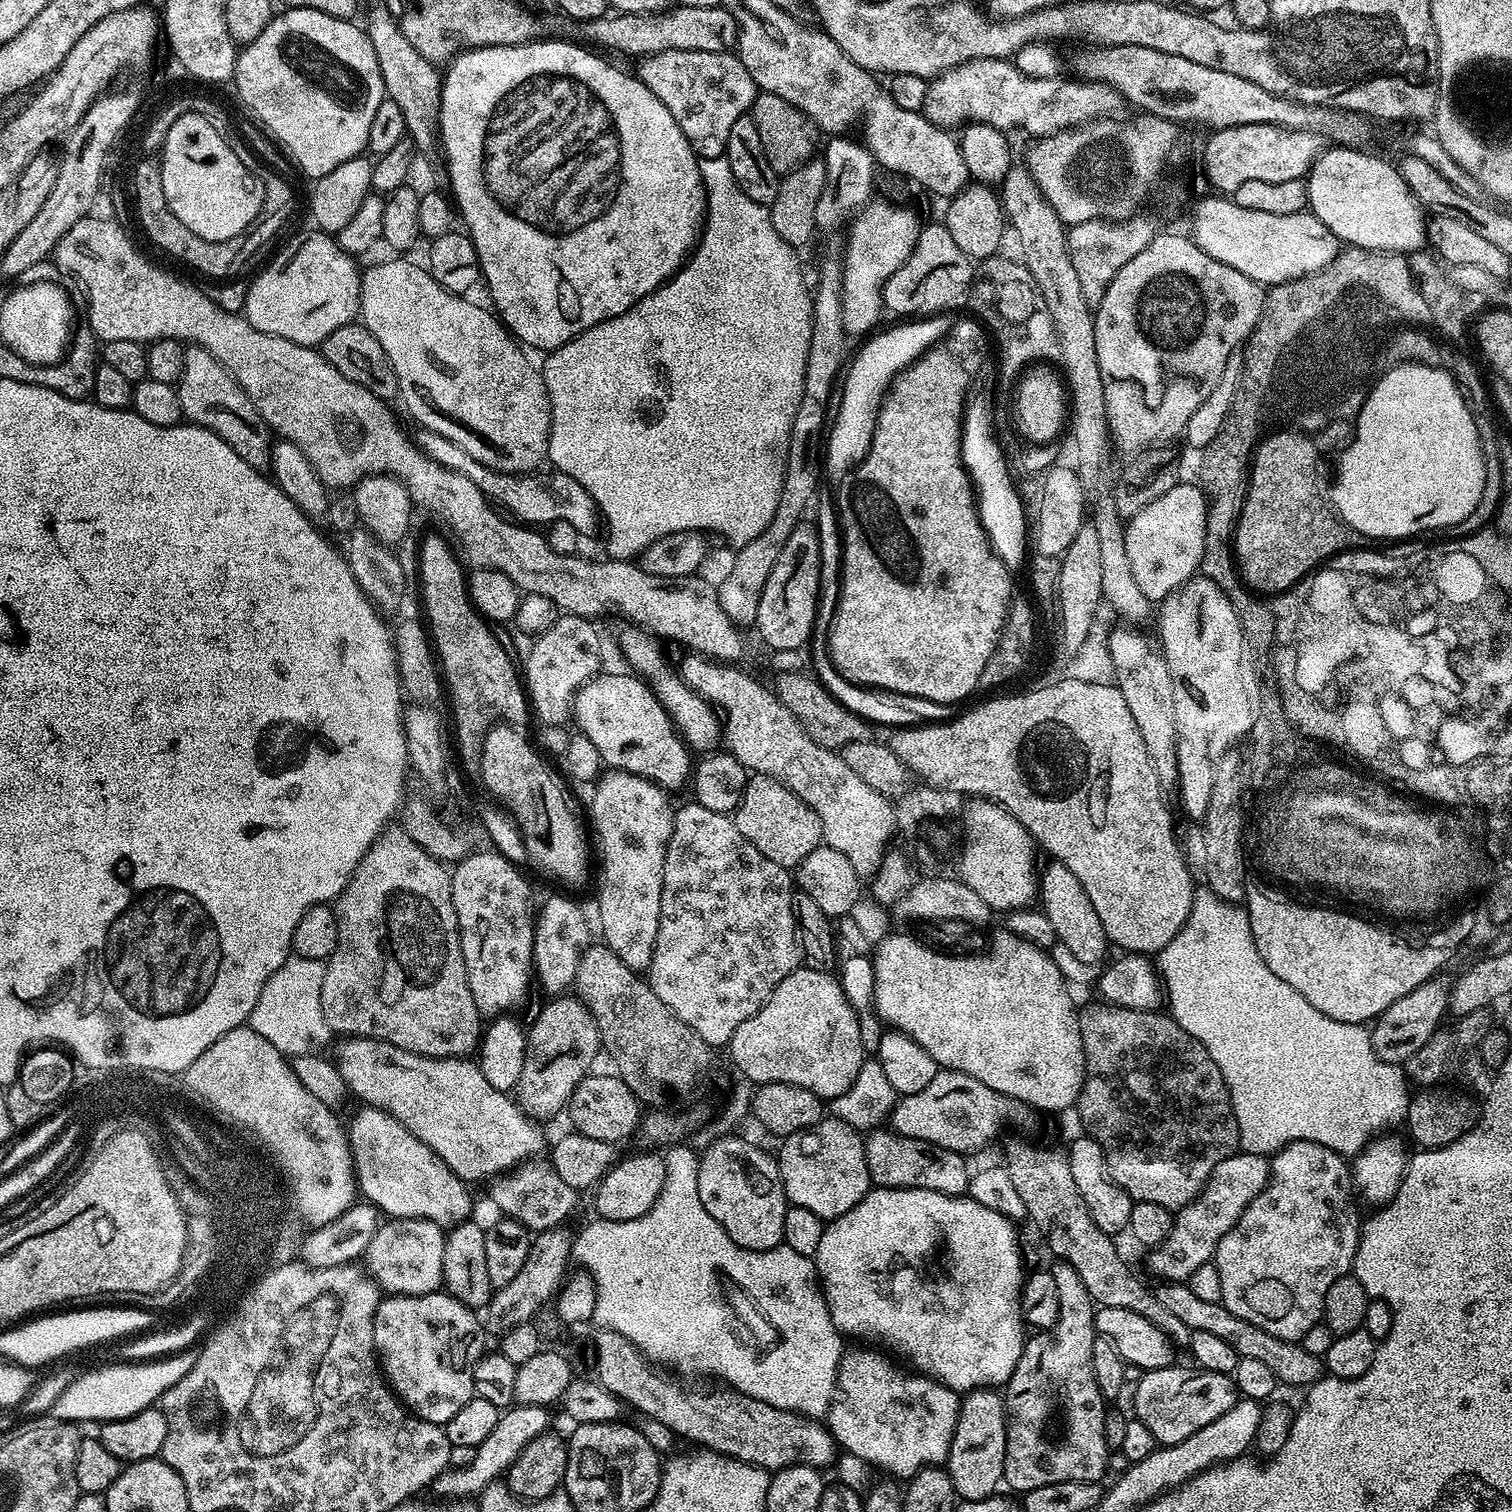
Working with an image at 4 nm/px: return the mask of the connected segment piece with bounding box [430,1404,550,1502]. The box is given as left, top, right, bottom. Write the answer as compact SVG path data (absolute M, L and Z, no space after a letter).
M516 1404L501 1411L498 1426L494 1426L493 1432L486 1437L486 1442L482 1442L471 1453L472 1461L465 1468L445 1468L444 1473L430 1486L431 1491L436 1491L440 1496L449 1496L447 1499L452 1502L479 1497L484 1488L497 1483L507 1473L510 1465L518 1458L518 1454L522 1454L522 1450L526 1450L530 1442L534 1442L544 1432L549 1431L548 1414L548 1408L529 1404Z

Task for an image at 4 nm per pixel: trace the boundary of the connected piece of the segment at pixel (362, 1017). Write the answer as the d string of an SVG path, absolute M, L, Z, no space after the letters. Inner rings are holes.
M389 827L362 858L362 862L354 870L350 882L344 887L344 893L336 897L334 911L338 922L338 946L332 957L325 963L322 978L322 1014L326 1014L326 1022L333 1033L340 1035L341 1032L344 1038L368 1036L372 1040L390 1042L390 1046L398 1046L407 1052L439 1060L445 1060L448 1056L471 1057L477 1051L482 1039L482 1023L480 1024L482 1013L474 1002L474 994L470 994L466 962L462 958L462 946L460 945L458 914L454 910L452 901L452 878L449 869L433 856L428 856L426 850L422 850L418 846L418 842L414 842L414 838L410 838L410 834L404 832L403 827Z

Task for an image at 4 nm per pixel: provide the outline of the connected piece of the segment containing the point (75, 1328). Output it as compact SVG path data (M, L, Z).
M93 1307L86 1309L85 1312L64 1312L61 1316L40 1314L21 1323L16 1326L21 1326L21 1328L14 1329L8 1336L12 1345L9 1346L7 1355L15 1363L36 1370L39 1369L39 1364L48 1364L51 1360L56 1360L59 1356L74 1351L75 1348L83 1350L143 1333L147 1323L151 1320L141 1307Z

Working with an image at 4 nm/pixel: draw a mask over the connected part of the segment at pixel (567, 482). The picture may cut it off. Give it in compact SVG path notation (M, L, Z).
M420 428L414 436L414 443L429 459L448 468L451 472L462 474L482 490L482 494L488 497L493 505L499 506L509 517L523 522L528 526L549 526L556 522L570 522L571 526L587 538L598 532L598 513L596 504L574 478L555 470L533 470L526 473L499 472L482 462L478 458L470 458L462 446L450 442L450 438L442 438L442 434L432 432L428 428Z

